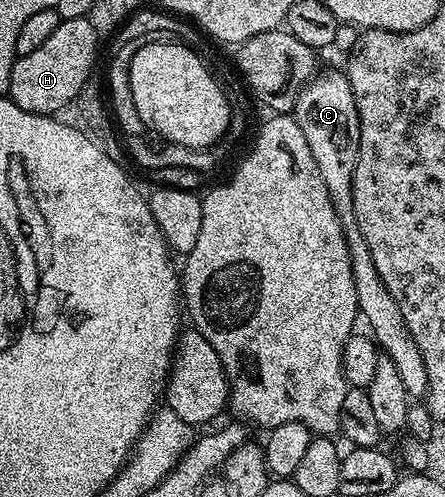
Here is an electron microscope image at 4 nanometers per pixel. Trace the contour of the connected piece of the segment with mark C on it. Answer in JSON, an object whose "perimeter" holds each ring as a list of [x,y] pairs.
{"perimeter":[[[342,69],[327,70],[316,73],[315,77],[300,90],[295,98],[293,111],[295,123],[305,135],[305,144],[309,144],[309,152],[313,152],[313,160],[317,160],[317,170],[325,180],[325,188],[329,192],[329,200],[333,204],[335,214],[343,225],[343,235],[349,248],[351,267],[353,268],[353,288],[357,288],[357,304],[362,321],[371,325],[373,335],[380,351],[393,360],[393,368],[401,376],[401,384],[405,384],[408,399],[422,399],[427,393],[429,375],[425,372],[425,360],[421,360],[421,350],[409,336],[409,328],[405,324],[405,316],[401,316],[399,300],[389,296],[389,288],[385,288],[385,280],[377,276],[377,268],[373,264],[373,256],[369,256],[369,244],[365,244],[365,236],[355,223],[353,212],[353,172],[357,164],[359,151],[359,113],[353,96],[353,88],[349,84],[346,73]]]}

